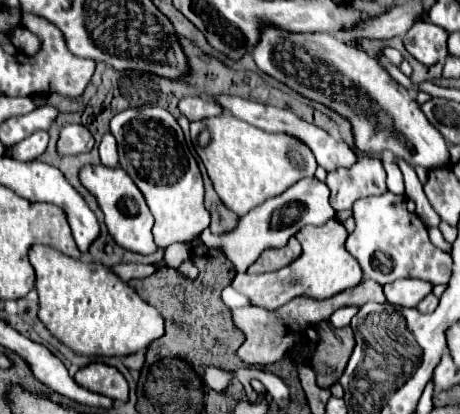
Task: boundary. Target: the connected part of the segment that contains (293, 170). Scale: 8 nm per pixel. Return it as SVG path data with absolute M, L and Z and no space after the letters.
M229 112L191 122L191 140L215 184L219 198L239 216L245 216L267 198L279 196L289 186L309 174L315 174L317 170L313 152L295 136L257 130Z

